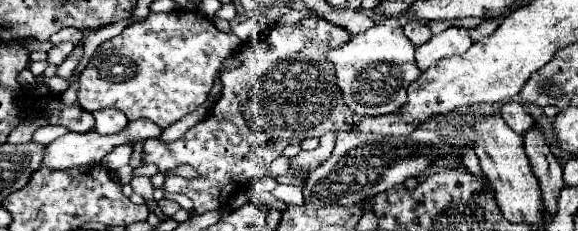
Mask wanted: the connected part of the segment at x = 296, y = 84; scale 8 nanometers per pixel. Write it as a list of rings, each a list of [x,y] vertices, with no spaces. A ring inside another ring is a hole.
[[[312,16],[288,26],[274,26],[262,40],[244,44],[244,66],[222,74],[224,90],[208,118],[174,142],[160,138],[146,140],[144,162],[156,164],[166,174],[166,192],[186,194],[194,202],[196,214],[204,214],[218,210],[228,192],[248,188],[250,182],[267,175],[272,160],[286,146],[300,144],[304,138],[324,136],[331,130],[349,131],[354,114],[340,97],[334,82],[334,66],[324,60],[326,48],[338,48],[348,38],[346,30]],[[180,164],[190,164],[198,176],[186,180],[168,174]]]

